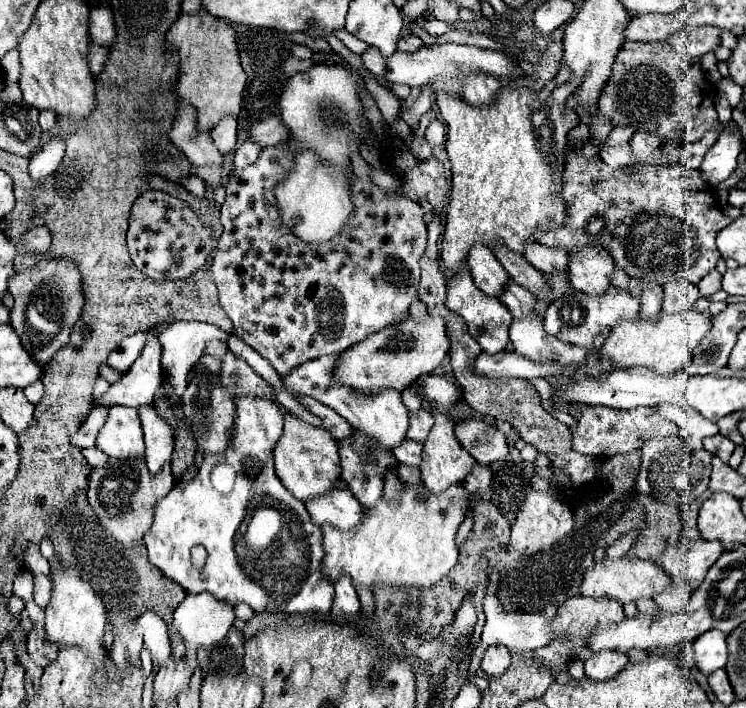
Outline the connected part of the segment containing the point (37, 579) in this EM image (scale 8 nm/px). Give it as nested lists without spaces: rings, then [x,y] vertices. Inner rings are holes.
[[[34,576],[34,600],[40,608],[46,608],[52,594],[52,580],[50,576]]]

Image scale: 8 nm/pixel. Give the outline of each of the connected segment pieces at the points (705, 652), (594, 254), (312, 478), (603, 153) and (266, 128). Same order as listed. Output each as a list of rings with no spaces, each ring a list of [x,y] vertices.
[[[708,630],[708,634],[702,634],[692,644],[692,654],[682,658],[684,668],[696,668],[704,676],[710,676],[712,672],[720,670],[728,660],[728,648],[726,648],[726,634],[720,630]]]
[[[592,246],[580,250],[578,254],[570,254],[570,282],[576,290],[588,296],[600,296],[608,288],[612,288],[614,262],[608,250],[600,250],[600,246]]]
[[[286,412],[284,416],[284,434],[274,446],[274,466],[276,474],[284,486],[302,502],[308,502],[316,496],[328,494],[334,488],[334,482],[340,478],[340,456],[338,442],[324,428],[306,424],[298,416]]]
[[[602,146],[602,150],[600,150],[600,160],[602,160],[604,164],[612,166],[612,168],[622,168],[622,166],[626,166],[626,164],[632,162],[632,160],[628,158],[628,150],[622,150],[622,148],[612,150],[612,148],[608,148],[608,146]]]
[[[268,116],[264,120],[258,120],[250,128],[250,140],[256,142],[260,148],[284,144],[288,138],[288,128],[278,116]]]

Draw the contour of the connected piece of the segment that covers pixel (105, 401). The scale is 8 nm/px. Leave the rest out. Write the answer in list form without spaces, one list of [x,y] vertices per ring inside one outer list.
[[[150,338],[146,348],[142,350],[140,358],[136,358],[134,366],[110,386],[108,394],[102,400],[96,400],[96,406],[150,406],[154,400],[156,390],[162,384],[162,368],[160,368],[160,354],[162,344],[158,338]]]

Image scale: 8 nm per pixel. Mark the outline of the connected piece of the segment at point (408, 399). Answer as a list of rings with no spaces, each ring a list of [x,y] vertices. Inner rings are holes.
[[[406,388],[402,392],[402,400],[410,412],[418,412],[422,408],[422,398],[414,390],[410,390],[410,388]]]

